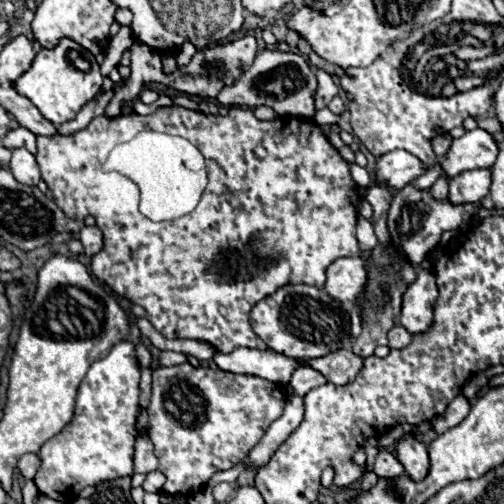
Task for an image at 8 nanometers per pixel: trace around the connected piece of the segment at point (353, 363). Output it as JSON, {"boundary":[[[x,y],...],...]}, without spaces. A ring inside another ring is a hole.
{"boundary":[[[340,348],[336,352],[330,352],[328,356],[312,358],[308,364],[318,372],[322,372],[332,384],[348,384],[362,370],[364,358],[360,358],[352,350]]]}

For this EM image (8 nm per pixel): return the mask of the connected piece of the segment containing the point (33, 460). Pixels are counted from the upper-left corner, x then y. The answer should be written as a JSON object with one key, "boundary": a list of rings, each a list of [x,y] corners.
{"boundary":[[[24,454],[24,456],[20,458],[20,462],[18,462],[18,468],[20,468],[20,472],[22,472],[22,476],[24,476],[26,480],[32,480],[32,478],[36,476],[38,468],[40,468],[40,458],[38,458],[38,454]]]}

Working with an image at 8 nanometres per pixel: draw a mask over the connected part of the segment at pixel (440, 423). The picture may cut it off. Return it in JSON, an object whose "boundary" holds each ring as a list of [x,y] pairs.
{"boundary":[[[460,392],[460,394],[448,404],[446,412],[440,414],[440,416],[436,416],[436,424],[434,424],[436,432],[440,434],[440,432],[446,432],[448,428],[454,428],[456,424],[460,424],[460,422],[468,416],[468,412],[470,412],[470,402],[468,402],[468,398]]]}

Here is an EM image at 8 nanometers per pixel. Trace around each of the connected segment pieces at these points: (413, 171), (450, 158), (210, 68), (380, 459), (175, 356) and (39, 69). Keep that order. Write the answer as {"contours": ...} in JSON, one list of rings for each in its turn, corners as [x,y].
{"contours":[[[[392,150],[376,158],[374,172],[376,172],[374,184],[400,190],[404,188],[404,184],[410,184],[420,174],[426,174],[428,168],[424,168],[424,164],[420,164],[420,160],[416,160],[416,156],[412,156],[410,152]]],[[[476,128],[452,142],[450,152],[440,160],[442,174],[448,178],[474,168],[490,168],[498,156],[500,144],[490,132]]],[[[244,36],[240,40],[234,40],[230,44],[216,44],[204,50],[198,50],[188,66],[180,66],[174,74],[168,76],[168,86],[174,90],[180,90],[184,94],[194,94],[202,98],[216,98],[220,88],[224,84],[232,84],[244,68],[250,68],[252,60],[258,54],[258,44],[254,36]]],[[[380,450],[376,456],[376,462],[374,462],[374,472],[384,478],[396,478],[396,476],[404,474],[404,466],[398,462],[398,458],[392,452]]],[[[162,350],[162,352],[158,354],[158,362],[160,362],[162,366],[174,366],[174,364],[182,364],[182,362],[186,362],[186,356],[180,354],[180,352]]],[[[62,38],[52,50],[42,48],[34,56],[32,66],[14,82],[14,88],[20,96],[26,96],[46,120],[56,126],[76,118],[80,108],[100,92],[102,74],[96,58],[86,48],[70,38]]]]}

